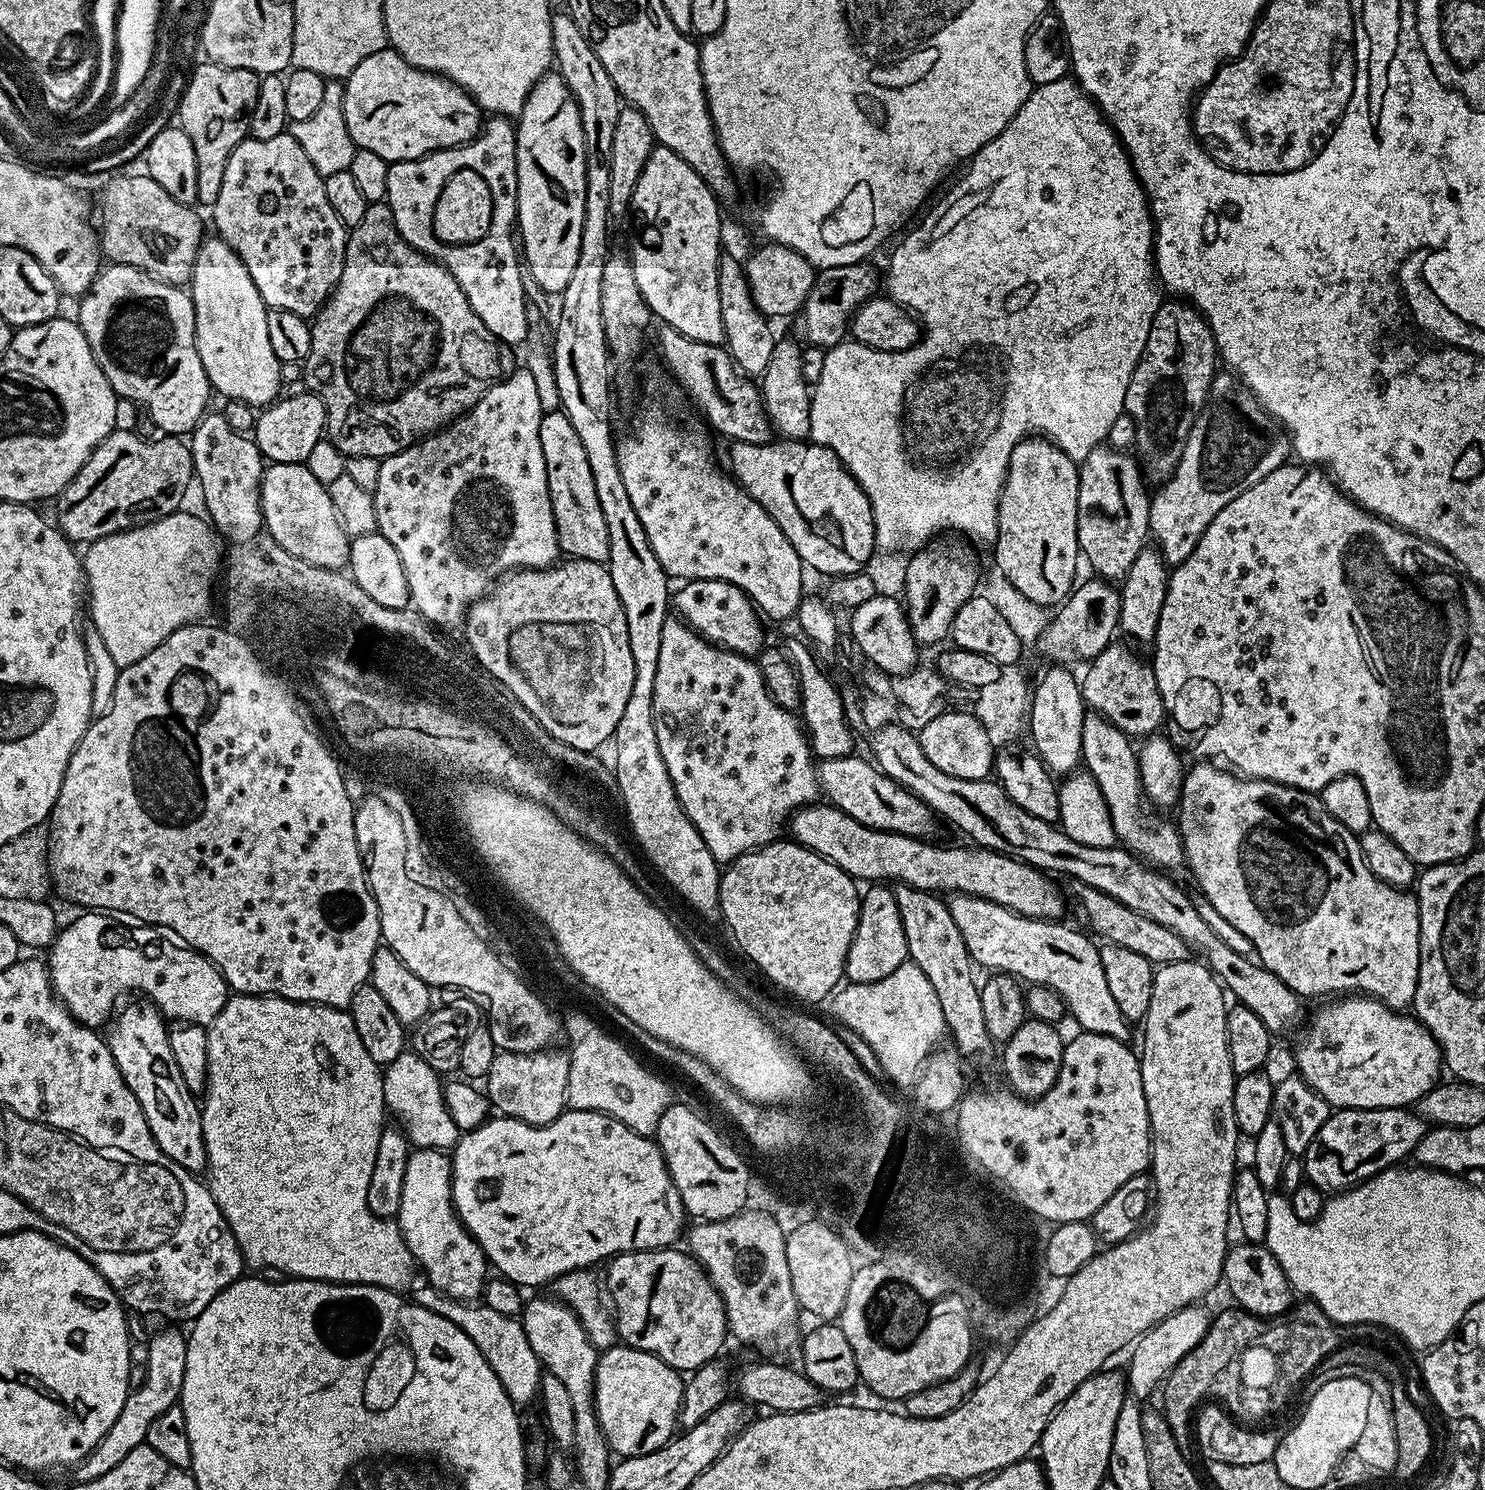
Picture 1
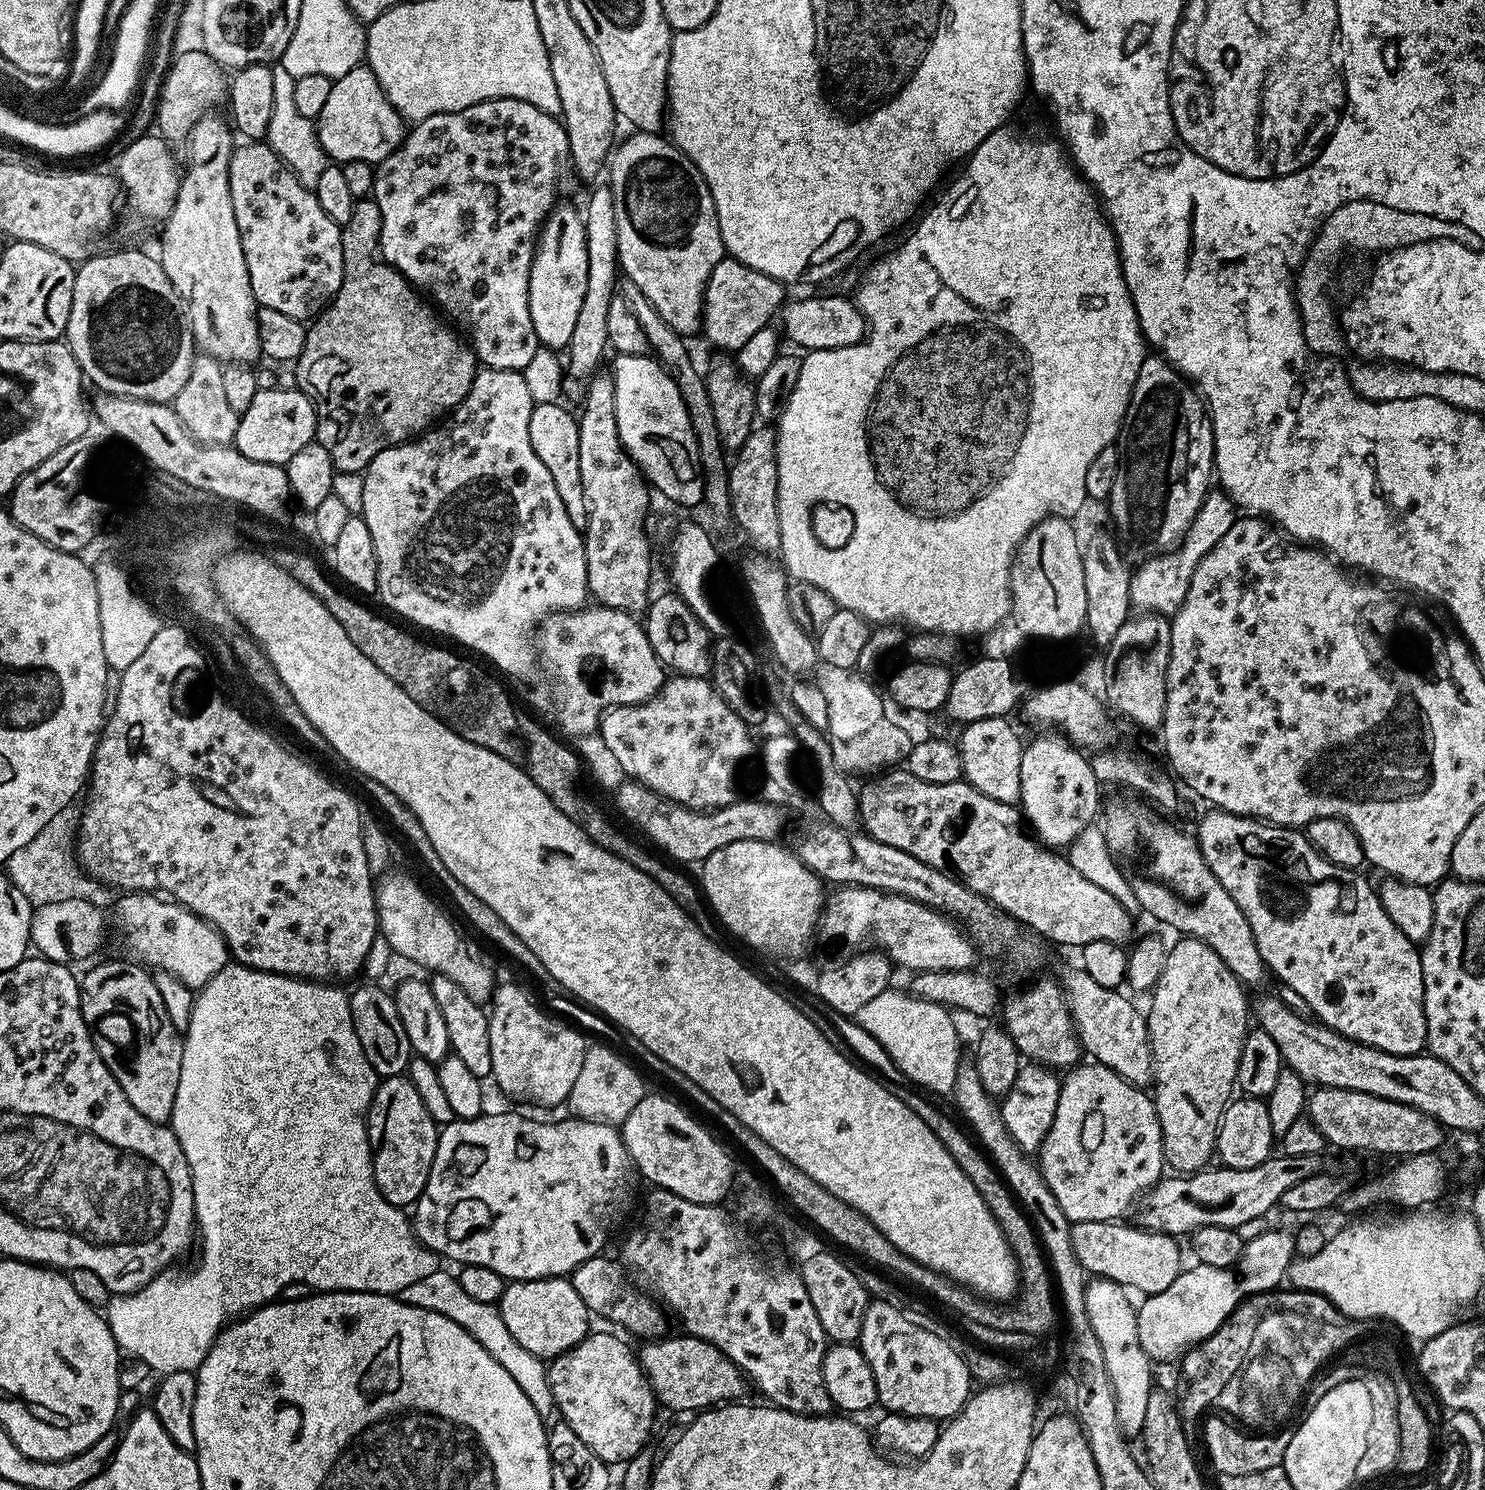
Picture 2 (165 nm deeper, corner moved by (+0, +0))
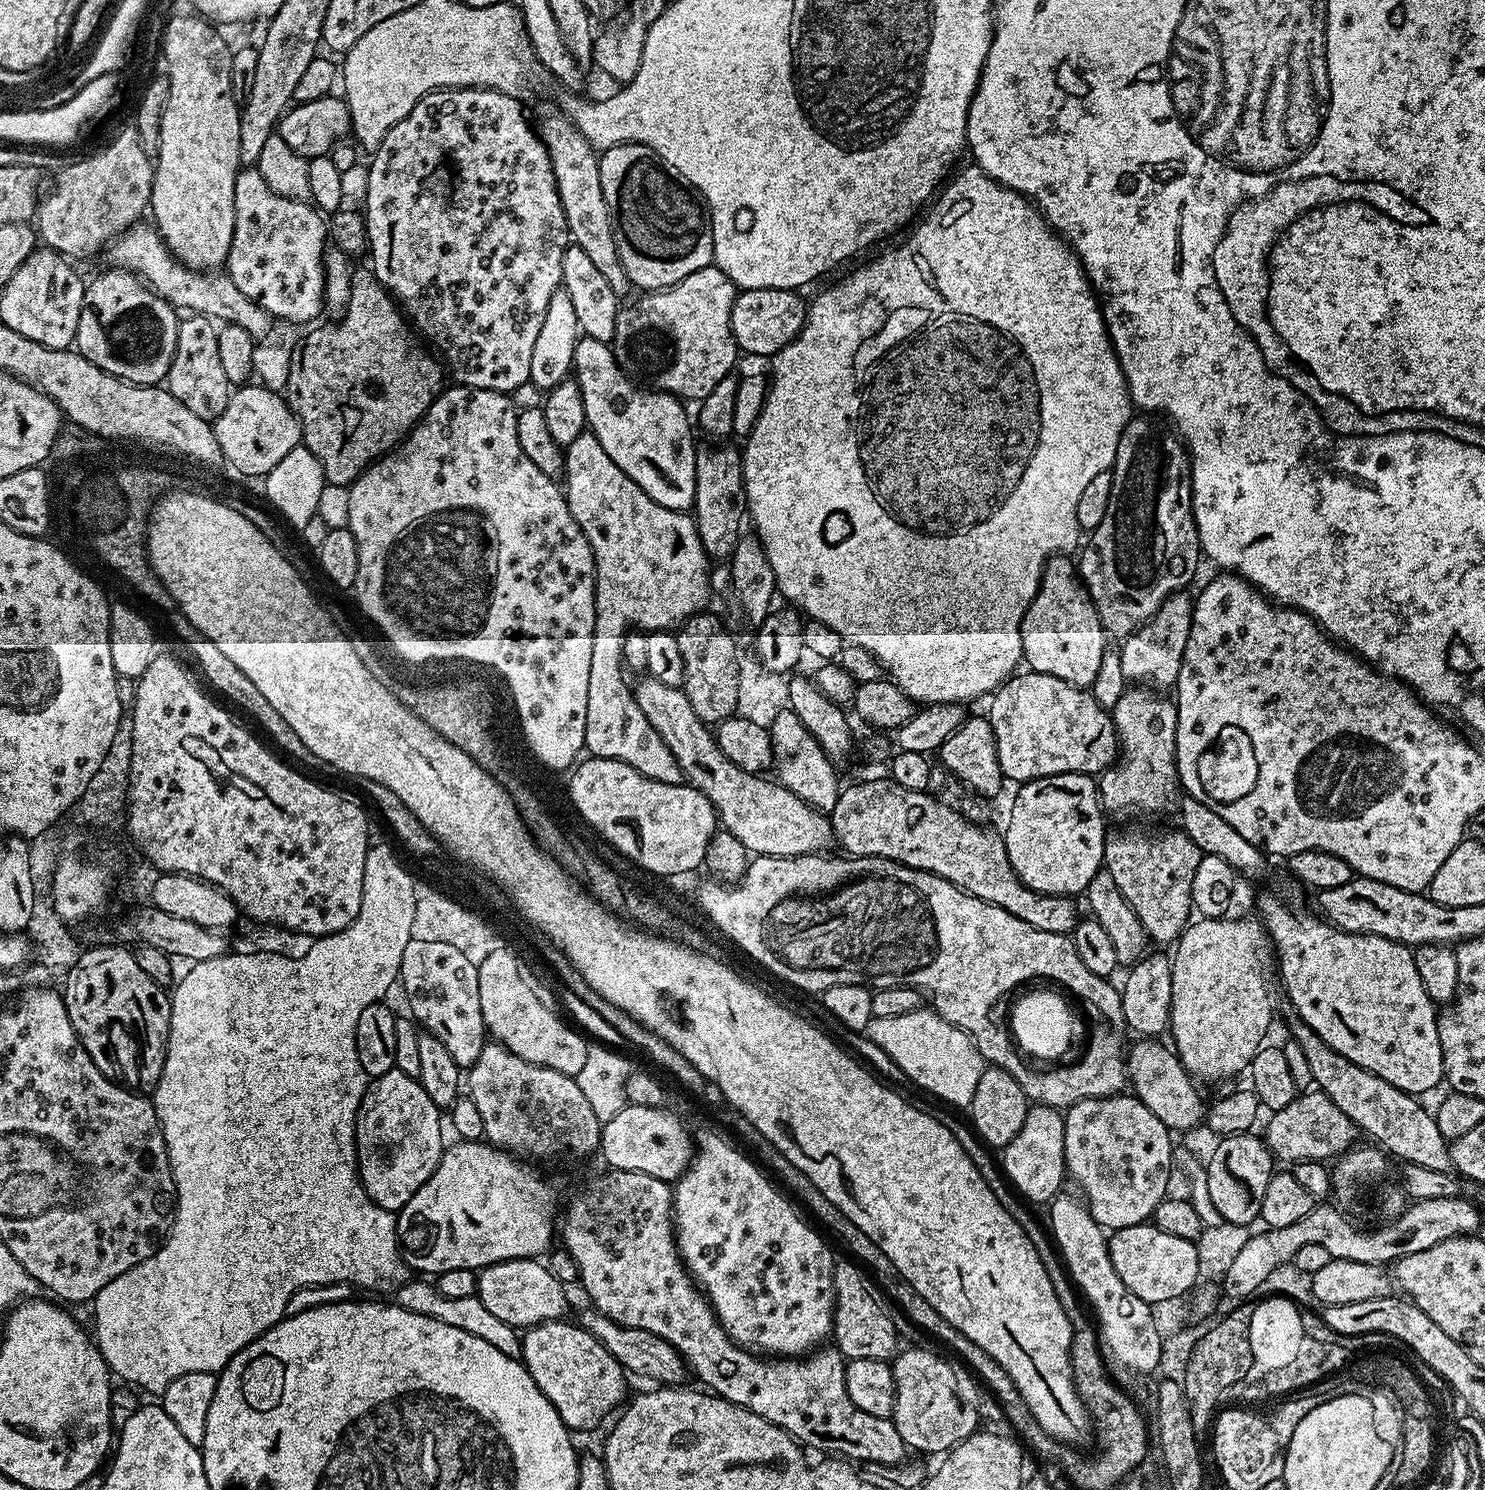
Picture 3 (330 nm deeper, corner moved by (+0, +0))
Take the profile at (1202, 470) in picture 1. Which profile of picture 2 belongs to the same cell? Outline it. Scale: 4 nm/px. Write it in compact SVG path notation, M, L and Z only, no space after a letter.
M1223 490L1209 491L1204 504L1198 510L1194 522L1186 530L1184 539L1180 541L1180 547L1175 552L1163 552L1160 556L1151 556L1143 561L1133 571L1130 578L1130 602L1133 609L1140 612L1157 612L1160 616L1169 618L1175 616L1176 612L1186 602L1186 590L1190 590L1190 578L1194 578L1194 570L1198 570L1198 564L1214 546L1234 526L1238 518L1238 509L1233 504L1227 492Z

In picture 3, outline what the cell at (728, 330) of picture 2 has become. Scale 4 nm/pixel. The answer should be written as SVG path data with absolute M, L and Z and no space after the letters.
M709 266L702 270L694 270L694 274L686 274L682 282L663 290L648 290L637 298L633 304L619 309L614 322L614 338L610 345L616 362L625 373L632 374L636 368L636 360L644 367L644 372L652 376L651 387L661 392L669 392L681 401L699 402L722 382L733 371L738 349L730 330L730 310L734 306L734 298L738 289L736 283L722 269Z

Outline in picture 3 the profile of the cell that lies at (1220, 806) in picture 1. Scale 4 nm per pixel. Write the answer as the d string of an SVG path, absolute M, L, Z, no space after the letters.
M1272 892L1266 893L1261 898L1258 916L1263 923L1263 928L1272 940L1278 968L1280 964L1280 980L1284 983L1284 990L1288 994L1288 1000L1292 1003L1293 1010L1296 1011L1295 1015L1303 1020L1306 1026L1310 1026L1310 1030L1314 1030L1314 1034L1318 1034L1318 1038L1322 1038L1322 1042L1326 1042L1326 1046L1330 1046L1338 1054L1342 1054L1342 1058L1350 1058L1350 1062L1378 1074L1378 1078L1386 1078L1386 1082L1390 1082L1390 1086L1398 1086L1398 1090L1403 1092L1421 1094L1420 1092L1428 1092L1431 1088L1436 1088L1442 1084L1444 1063L1442 1062L1442 1042L1438 1042L1438 1022L1436 1021L1438 1008L1426 994L1426 986L1422 986L1422 978L1418 978L1416 957L1409 945L1399 944L1390 938L1382 938L1381 936L1343 932L1342 929L1329 924L1315 911L1309 910L1307 912L1306 909L1299 908L1296 904L1283 904Z

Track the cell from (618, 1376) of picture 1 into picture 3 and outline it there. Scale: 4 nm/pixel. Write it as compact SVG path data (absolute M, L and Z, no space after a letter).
M564 1318L551 1320L545 1324L535 1324L534 1327L527 1329L520 1342L520 1356L524 1367L534 1378L538 1390L546 1394L546 1398L552 1403L554 1410L558 1410L566 1427L569 1430L592 1428L607 1412L615 1413L625 1403L626 1373L624 1367L614 1358L614 1354L610 1354L610 1350L606 1350L606 1346L602 1346L598 1338L594 1338L586 1329L581 1328L579 1323L567 1324L566 1321L567 1319Z

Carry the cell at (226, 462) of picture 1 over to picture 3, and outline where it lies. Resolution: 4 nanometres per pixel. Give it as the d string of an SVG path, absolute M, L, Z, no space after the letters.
M188 314L180 320L178 342L174 346L174 358L166 377L166 387L182 406L187 406L198 418L215 422L228 405L230 385L222 370L218 354L218 324L212 316Z

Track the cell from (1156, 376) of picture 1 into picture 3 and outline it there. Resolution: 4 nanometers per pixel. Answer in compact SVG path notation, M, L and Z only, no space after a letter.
M1136 414L1122 430L1116 461L1110 469L1112 489L1106 518L1102 518L1099 526L1087 537L1088 545L1086 540L1079 549L1078 575L1109 637L1123 638L1137 632L1159 610L1162 602L1189 587L1187 584L1195 578L1202 561L1192 513L1192 461L1188 459L1188 450L1179 435L1172 430L1167 432L1152 420L1155 419Z

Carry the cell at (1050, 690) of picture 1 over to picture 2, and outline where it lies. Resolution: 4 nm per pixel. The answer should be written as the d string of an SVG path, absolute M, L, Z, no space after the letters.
M1044 734L1037 740L1028 740L1022 754L1022 774L1020 775L1019 807L1022 816L1030 825L1041 844L1053 849L1064 850L1082 834L1082 830L1093 827L1095 818L1102 808L1101 785L1096 783L1091 759L1081 749L1073 748L1067 736L1063 734Z

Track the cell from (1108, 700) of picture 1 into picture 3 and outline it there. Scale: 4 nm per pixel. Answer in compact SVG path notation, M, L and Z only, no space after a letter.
M1109 831L1104 842L1103 867L1114 878L1118 890L1122 890L1122 898L1138 914L1149 941L1156 946L1175 945L1194 912L1191 891L1202 854L1185 832L1175 831Z

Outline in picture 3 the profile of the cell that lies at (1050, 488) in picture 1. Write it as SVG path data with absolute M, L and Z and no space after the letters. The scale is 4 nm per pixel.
M1064 554L1051 556L1046 562L1044 573L1040 579L1040 589L1026 610L1022 618L1022 650L1024 651L1023 663L1031 671L1050 674L1054 678L1062 678L1062 682L1073 684L1076 688L1091 689L1092 683L1098 678L1098 666L1102 666L1102 658L1106 651L1106 633L1100 622L1100 616L1096 613L1096 607L1084 589L1078 575L1075 563L1068 561Z

